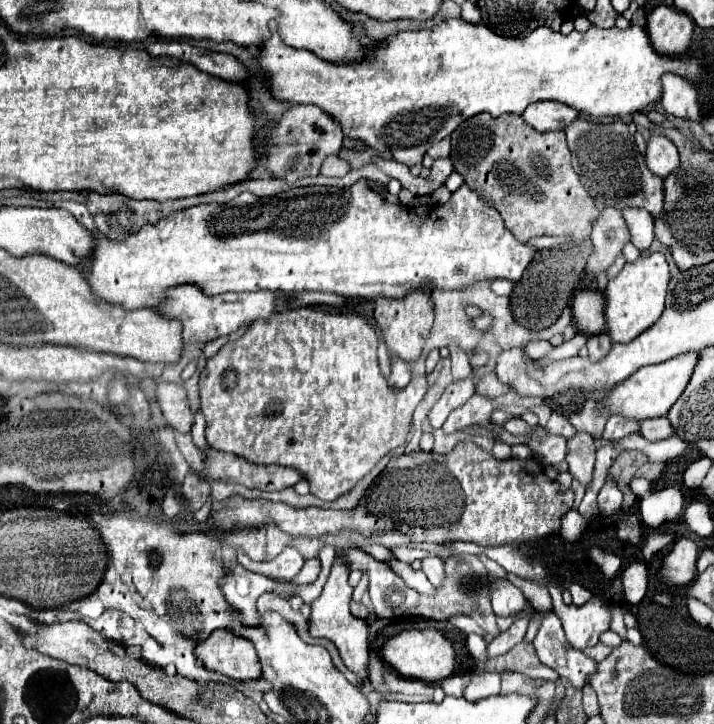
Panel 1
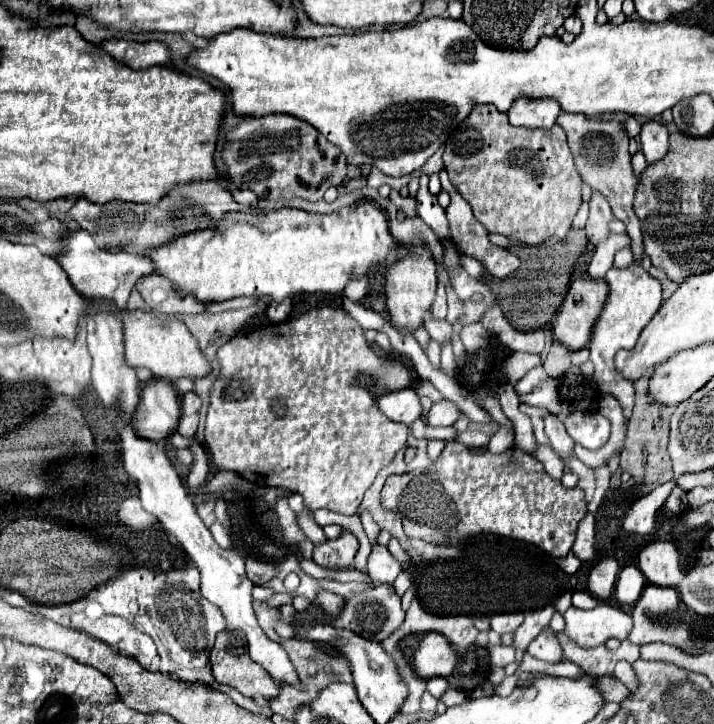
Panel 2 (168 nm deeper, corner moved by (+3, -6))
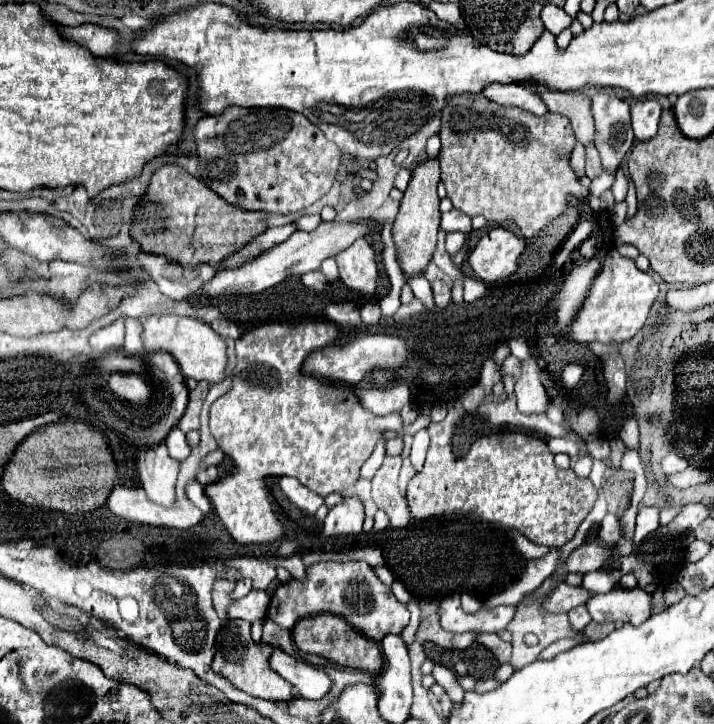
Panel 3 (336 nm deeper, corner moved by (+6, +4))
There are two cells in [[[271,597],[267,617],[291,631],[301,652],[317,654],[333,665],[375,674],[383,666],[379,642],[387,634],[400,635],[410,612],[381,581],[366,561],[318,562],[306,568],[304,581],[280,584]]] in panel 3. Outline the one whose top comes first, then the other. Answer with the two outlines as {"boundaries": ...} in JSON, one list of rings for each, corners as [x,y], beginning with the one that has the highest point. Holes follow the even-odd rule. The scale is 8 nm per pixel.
{"boundaries":[[[[366,561],[311,564],[306,568],[304,581],[291,579],[280,584],[270,597],[267,617],[288,631],[303,618],[325,613],[339,616],[367,640],[379,643],[387,634],[400,635],[410,618],[409,610],[394,596],[391,585],[383,583]]],[[[320,614],[303,618],[291,630],[292,641],[301,652],[317,654],[333,665],[375,674],[383,666],[379,643],[371,642],[361,632],[352,628],[346,620],[332,614]]]]}

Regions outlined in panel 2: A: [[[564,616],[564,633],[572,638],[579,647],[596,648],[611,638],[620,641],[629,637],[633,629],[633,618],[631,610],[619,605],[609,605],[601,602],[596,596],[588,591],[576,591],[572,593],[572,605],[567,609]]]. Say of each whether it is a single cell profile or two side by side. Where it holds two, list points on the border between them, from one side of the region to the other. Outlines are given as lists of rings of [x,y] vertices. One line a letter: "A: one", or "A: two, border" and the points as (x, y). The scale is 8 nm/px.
A: two, border (601, 602), (592, 608), (579, 608), (571, 605)

